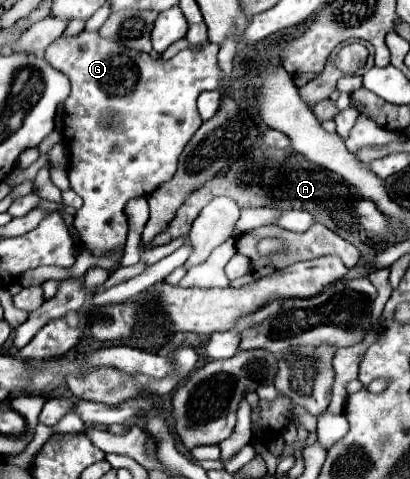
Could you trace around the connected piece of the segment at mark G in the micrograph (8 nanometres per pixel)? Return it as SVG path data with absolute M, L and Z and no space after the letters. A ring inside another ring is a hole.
M83 30L71 38L57 38L45 52L45 60L71 82L71 94L65 100L63 138L71 142L69 180L71 188L83 198L83 206L75 216L75 230L93 256L123 256L127 242L125 204L131 198L149 196L161 184L169 182L177 172L177 158L203 124L197 112L197 96L203 90L217 90L221 68L217 64L217 44L205 44L201 50L181 50L171 60L153 60L145 52L129 50L113 40L105 40L99 32Z

